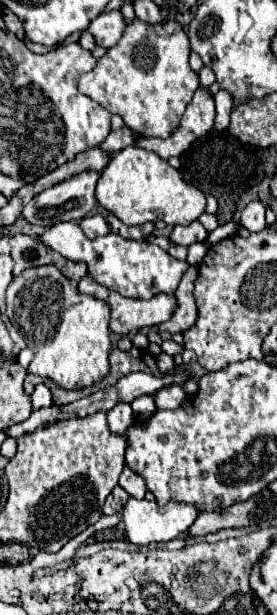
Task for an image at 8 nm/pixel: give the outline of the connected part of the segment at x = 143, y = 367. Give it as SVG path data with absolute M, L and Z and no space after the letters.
M117 347L111 349L109 353L109 363L111 363L111 371L107 375L107 379L103 381L119 381L119 377L127 375L127 373L133 373L133 371L145 371L145 373L153 373L153 375L161 375L161 371L157 369L155 365L155 357L147 351L141 351L141 349L129 349L129 351L121 351Z

